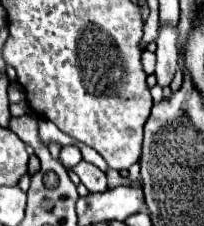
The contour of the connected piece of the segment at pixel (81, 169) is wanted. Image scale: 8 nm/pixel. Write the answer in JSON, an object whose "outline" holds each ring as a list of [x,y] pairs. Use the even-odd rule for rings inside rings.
{"outline":[[[81,160],[81,162],[73,168],[73,172],[81,178],[81,182],[87,186],[89,192],[103,192],[103,190],[107,190],[105,174],[103,174],[97,166],[93,166],[91,162]]]}

